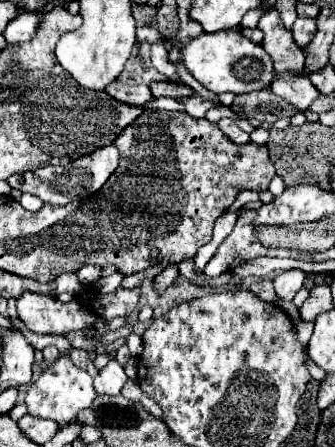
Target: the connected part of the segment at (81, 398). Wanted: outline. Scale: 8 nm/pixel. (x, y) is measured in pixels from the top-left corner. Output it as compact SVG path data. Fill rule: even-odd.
M59 357L49 369L41 373L37 381L31 383L27 395L25 395L25 405L29 409L29 415L41 417L41 419L53 419L59 427L65 427L73 423L79 415L79 411L85 411L91 407L91 403L97 399L97 391L93 387L93 377L71 363L71 357Z

